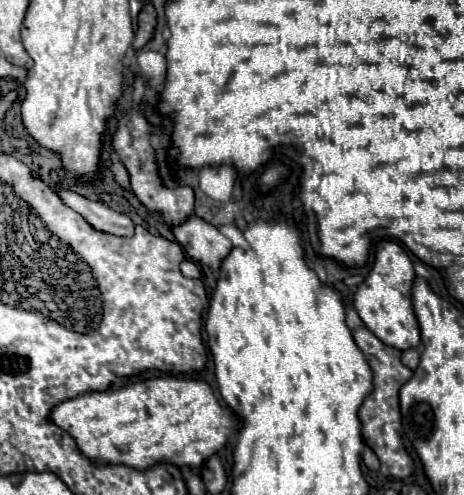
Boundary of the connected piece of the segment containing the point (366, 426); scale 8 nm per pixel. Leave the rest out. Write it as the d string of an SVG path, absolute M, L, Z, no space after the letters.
M357 329L353 333L353 337L369 361L369 367L373 371L373 387L375 387L373 393L367 395L367 399L363 401L363 405L359 409L359 419L363 423L363 439L373 451L377 445L375 455L381 461L381 473L399 473L399 469L403 467L403 465L399 465L399 461L411 461L405 447L403 447L401 433L397 431L397 427L401 427L399 389L405 381L409 381L413 371L401 363L401 351L399 349L381 343L373 333L369 333L369 329Z

